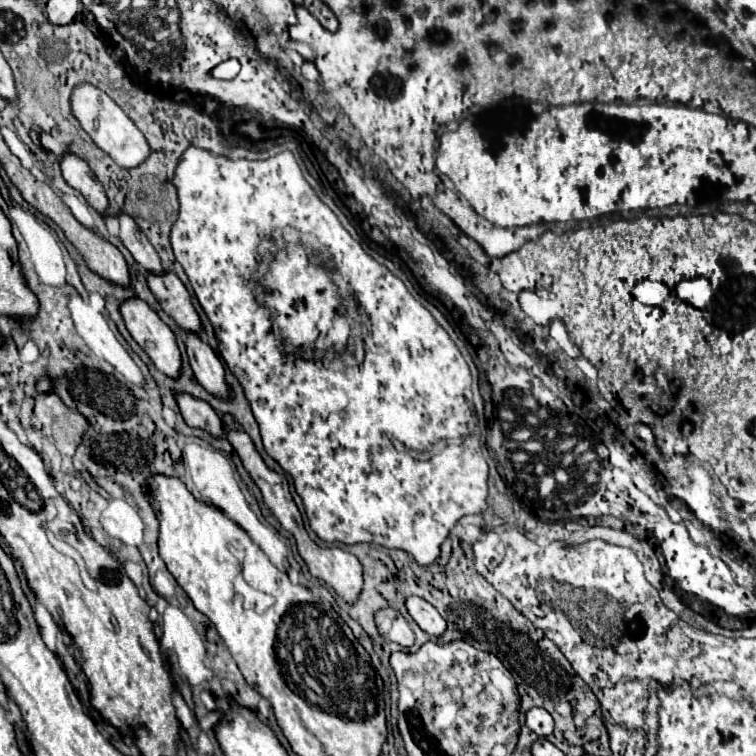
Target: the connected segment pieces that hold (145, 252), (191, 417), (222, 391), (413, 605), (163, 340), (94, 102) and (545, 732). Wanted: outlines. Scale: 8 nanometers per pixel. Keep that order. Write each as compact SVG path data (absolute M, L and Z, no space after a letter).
M119 214L119 222L121 222L119 238L125 244L125 248L131 252L131 256L137 260L137 264L141 264L151 274L159 274L159 276L165 274L165 268L161 266L161 260L159 260L155 248L149 244L149 240L141 232L141 228L137 228L135 220L131 216Z
M179 394L177 402L179 402L179 410L181 410L181 416L187 422L187 426L201 428L215 438L225 436L221 416L209 404L205 404L203 400L193 400L193 396L185 396L185 394Z
M187 334L187 356L197 382L215 398L227 400L231 390L225 380L225 370L219 358L215 356L215 352L209 348L209 344L197 340L197 336Z
M411 596L407 600L407 610L409 610L411 618L419 624L419 628L425 630L431 638L439 638L445 634L447 622L441 618L441 614L435 610L435 606L431 606L427 600Z
M125 300L121 316L129 334L147 352L155 368L177 380L181 374L181 352L171 328L141 300Z
M91 84L77 86L71 96L71 112L75 118L79 118L81 128L93 138L93 142L107 156L111 156L121 168L127 168L127 170L137 168L149 158L151 148L149 148L145 136L141 134L141 130L131 122L131 118L103 90L95 88Z
M531 708L527 712L527 726L537 734L537 736L549 736L553 732L553 718L547 710L543 708Z

